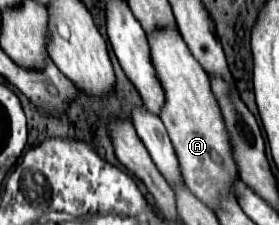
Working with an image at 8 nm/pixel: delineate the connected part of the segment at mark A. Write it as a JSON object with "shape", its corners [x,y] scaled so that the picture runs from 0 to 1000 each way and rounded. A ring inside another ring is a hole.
{"shape":[[[563,116],[548,142],[527,142],[527,187],[541,222],[541,284],[591,418],[570,524],[620,631],[649,773],[677,844],[763,924],[763,862],[778,862],[778,827],[806,827],[806,844],[821,844],[814,791],[821,773],[849,773],[849,747],[835,738],[835,702],[821,702],[821,649],[806,649],[806,542],[792,542],[792,507],[778,507],[778,453],[763,453],[742,320],[692,258],[634,124]]]}

